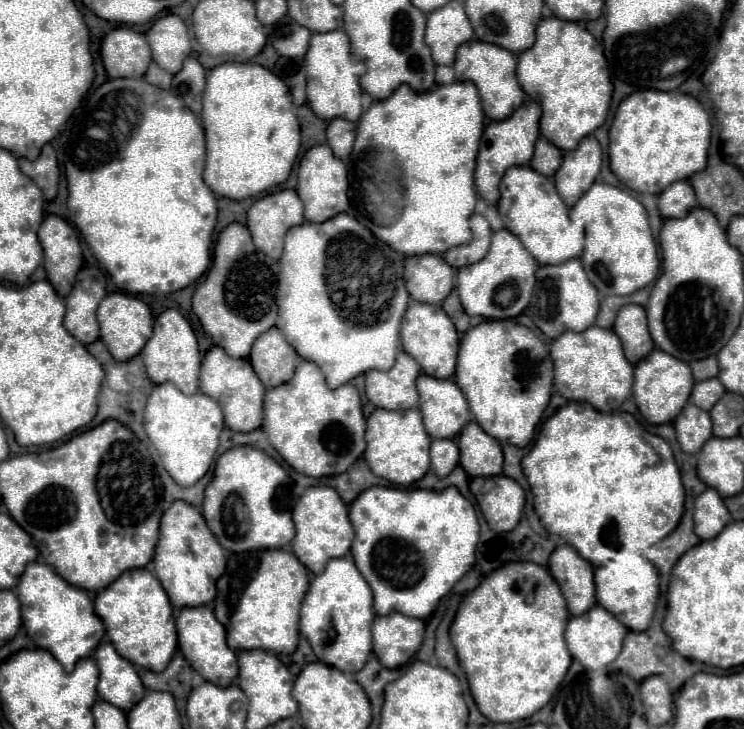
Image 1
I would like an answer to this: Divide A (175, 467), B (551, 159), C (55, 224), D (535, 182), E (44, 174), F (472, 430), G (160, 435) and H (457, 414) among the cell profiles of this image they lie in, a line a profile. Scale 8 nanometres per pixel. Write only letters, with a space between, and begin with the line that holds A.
A G
B
C
D
E
F
H

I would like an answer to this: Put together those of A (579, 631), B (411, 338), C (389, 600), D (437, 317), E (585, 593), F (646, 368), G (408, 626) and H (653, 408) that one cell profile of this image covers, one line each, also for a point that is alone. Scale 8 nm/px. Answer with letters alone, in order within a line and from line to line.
A
B D
C
E
F H
G

